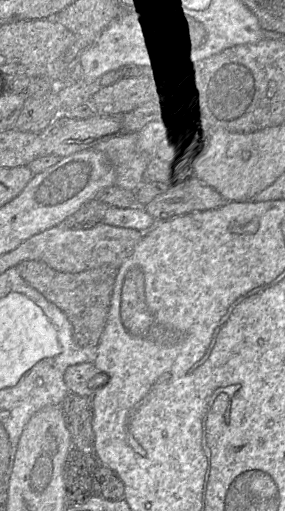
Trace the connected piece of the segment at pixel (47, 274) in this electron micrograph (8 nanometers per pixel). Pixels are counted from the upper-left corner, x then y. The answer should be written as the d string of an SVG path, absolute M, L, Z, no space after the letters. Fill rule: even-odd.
M37 260L23 261L17 268L21 277L30 286L54 303L66 315L71 324L74 342L84 349L96 349L106 325L119 268L104 265L78 273L65 273Z

